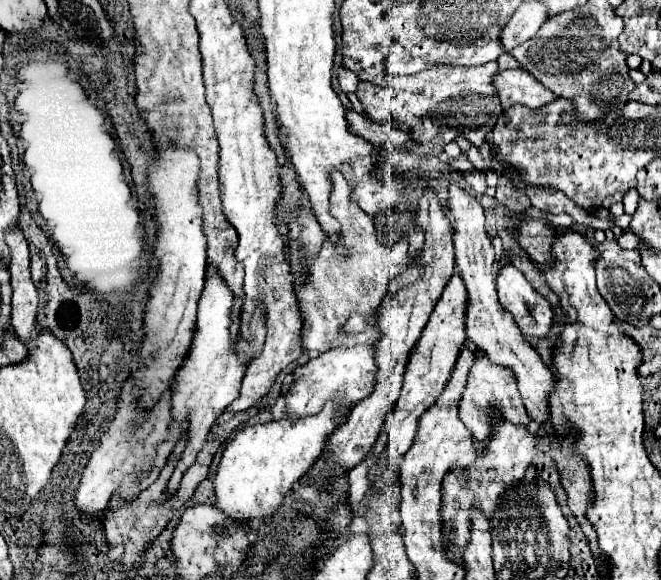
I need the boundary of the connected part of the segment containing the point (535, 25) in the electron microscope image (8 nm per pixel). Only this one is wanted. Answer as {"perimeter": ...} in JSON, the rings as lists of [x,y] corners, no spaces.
{"perimeter":[[[525,1],[519,11],[511,17],[507,27],[503,29],[503,47],[511,51],[513,47],[531,39],[539,27],[547,21],[547,7],[543,1]]]}

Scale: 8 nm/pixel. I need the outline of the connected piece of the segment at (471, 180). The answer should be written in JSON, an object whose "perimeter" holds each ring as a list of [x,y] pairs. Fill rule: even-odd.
{"perimeter":[[[480,171],[480,173],[469,173],[464,172],[464,177],[467,180],[467,183],[469,183],[469,187],[475,191],[475,193],[485,193],[487,189],[486,184],[486,176],[483,171]]]}

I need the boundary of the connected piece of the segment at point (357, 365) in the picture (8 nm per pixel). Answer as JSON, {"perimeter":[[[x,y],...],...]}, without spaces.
{"perimeter":[[[355,345],[319,353],[317,357],[311,357],[305,365],[299,365],[291,373],[291,377],[293,381],[281,391],[281,395],[285,397],[285,417],[305,419],[309,415],[317,415],[327,401],[333,401],[337,407],[333,423],[343,425],[351,407],[355,407],[355,403],[371,393],[375,379],[375,347]]]}

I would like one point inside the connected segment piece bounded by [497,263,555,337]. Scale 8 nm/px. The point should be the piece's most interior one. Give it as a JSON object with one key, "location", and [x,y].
{"location":[529,309]}

